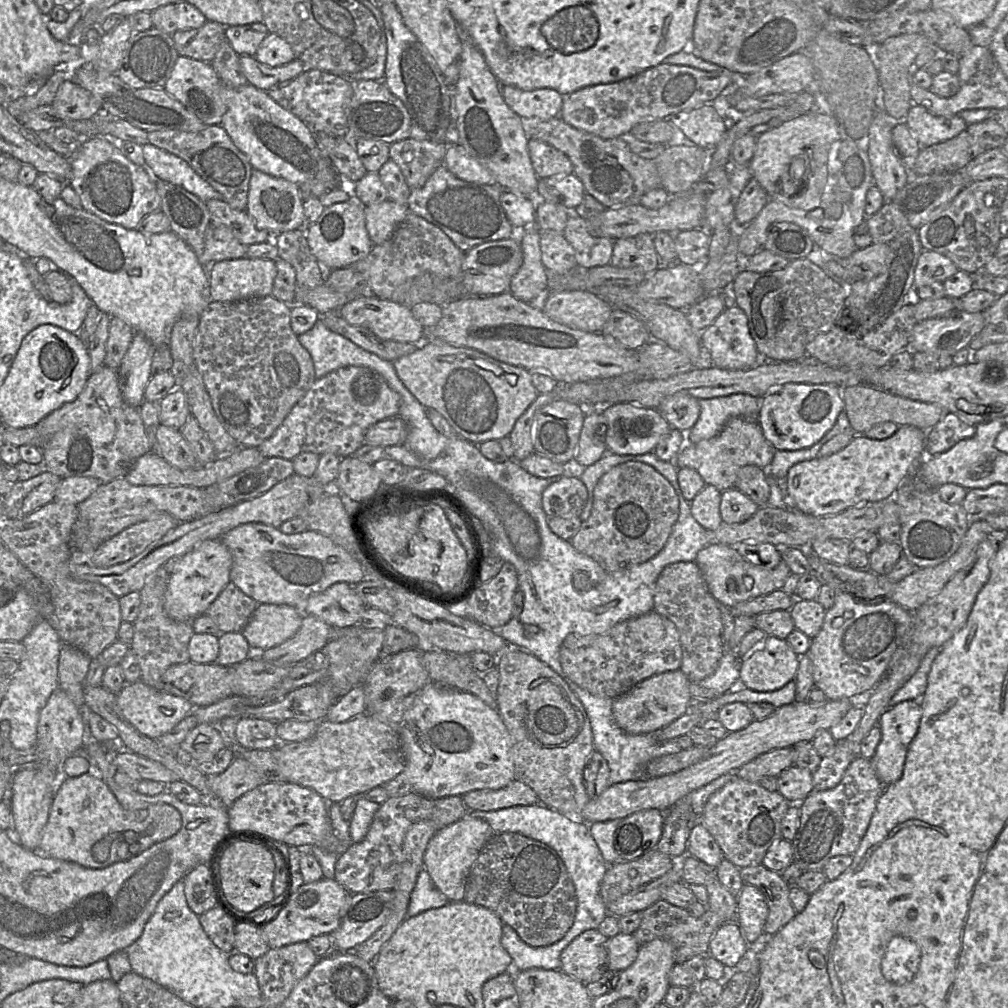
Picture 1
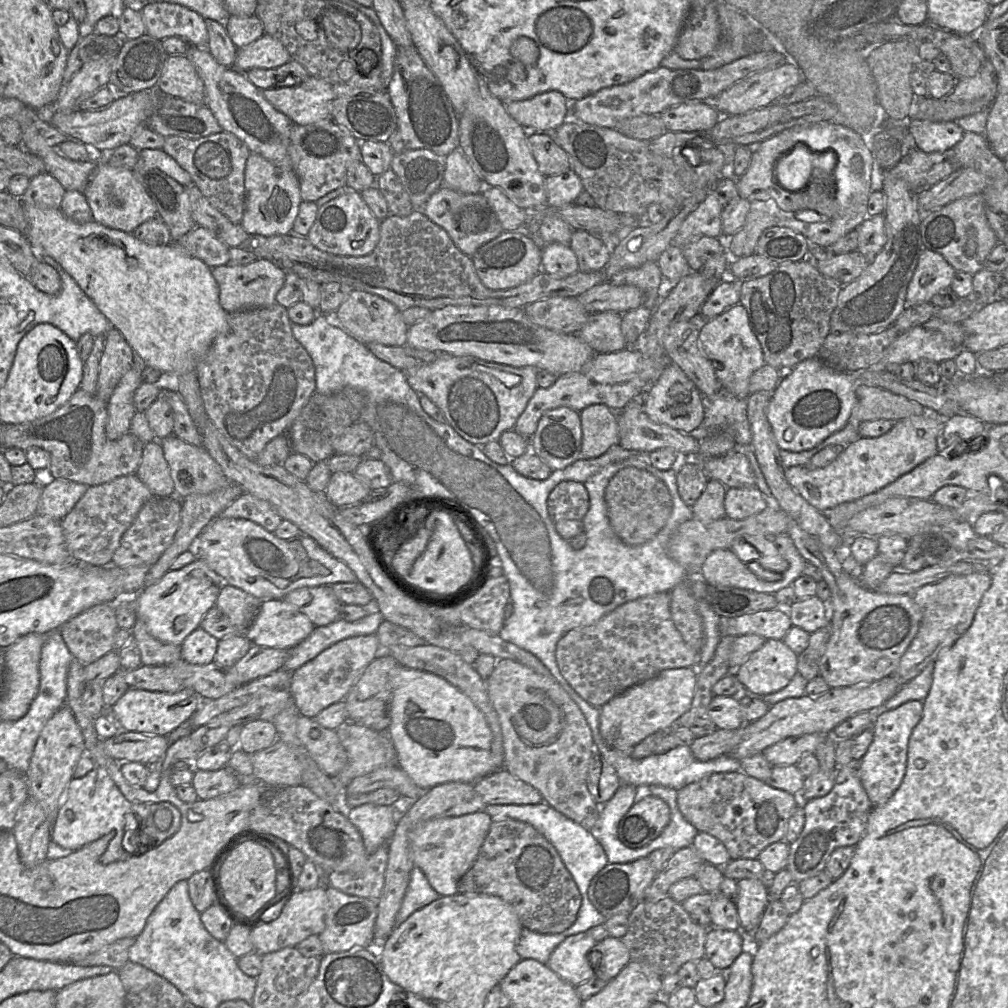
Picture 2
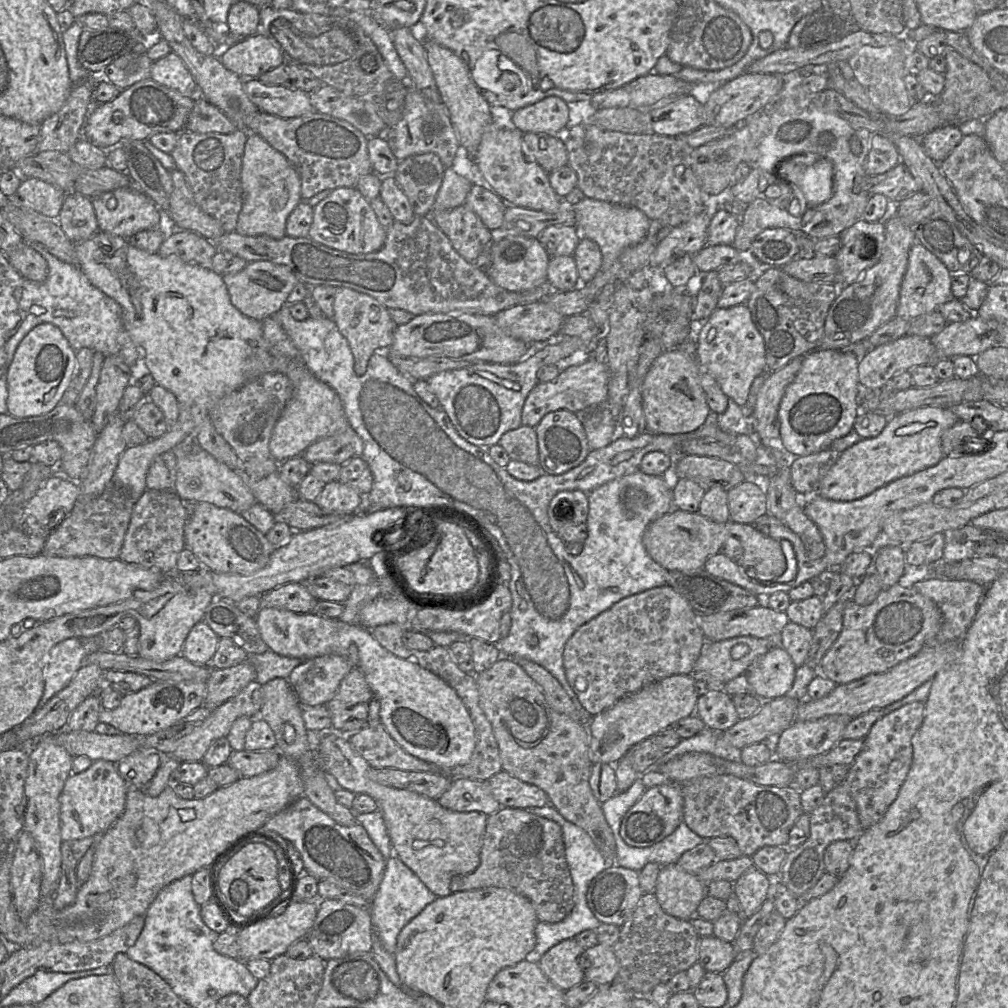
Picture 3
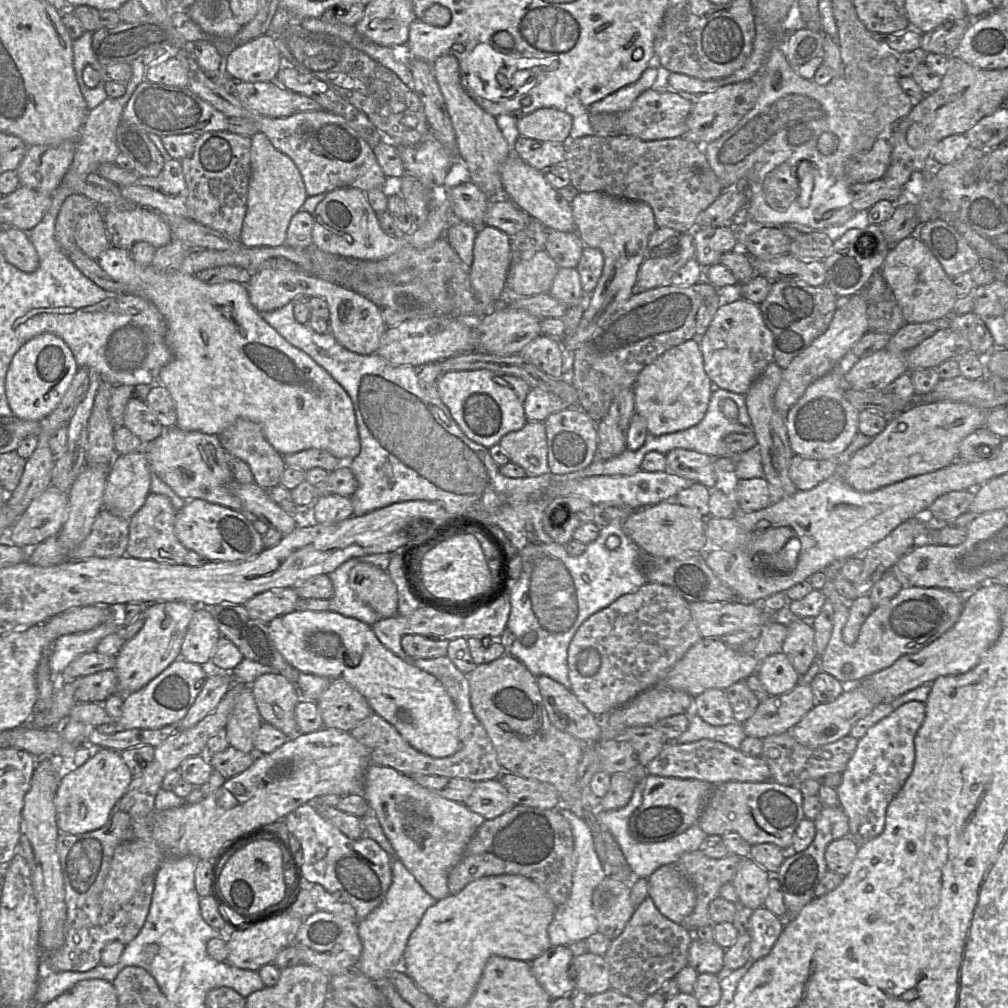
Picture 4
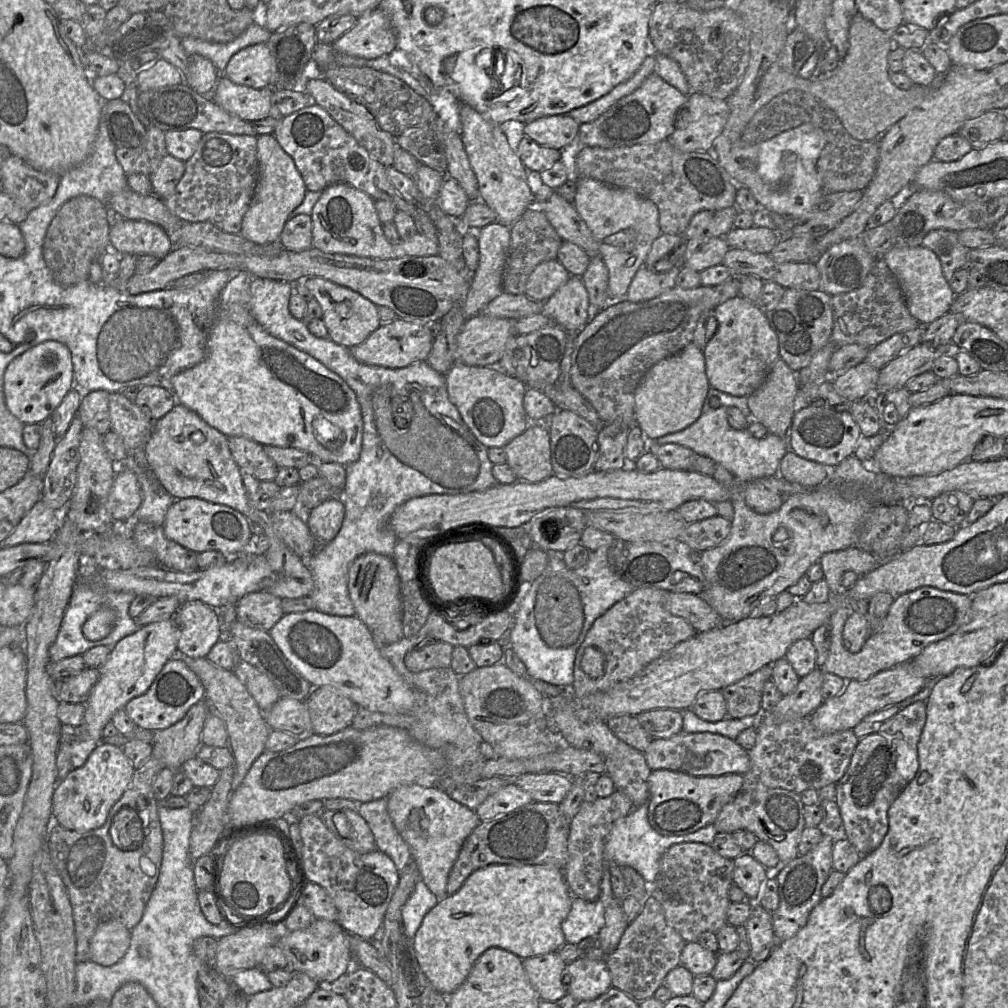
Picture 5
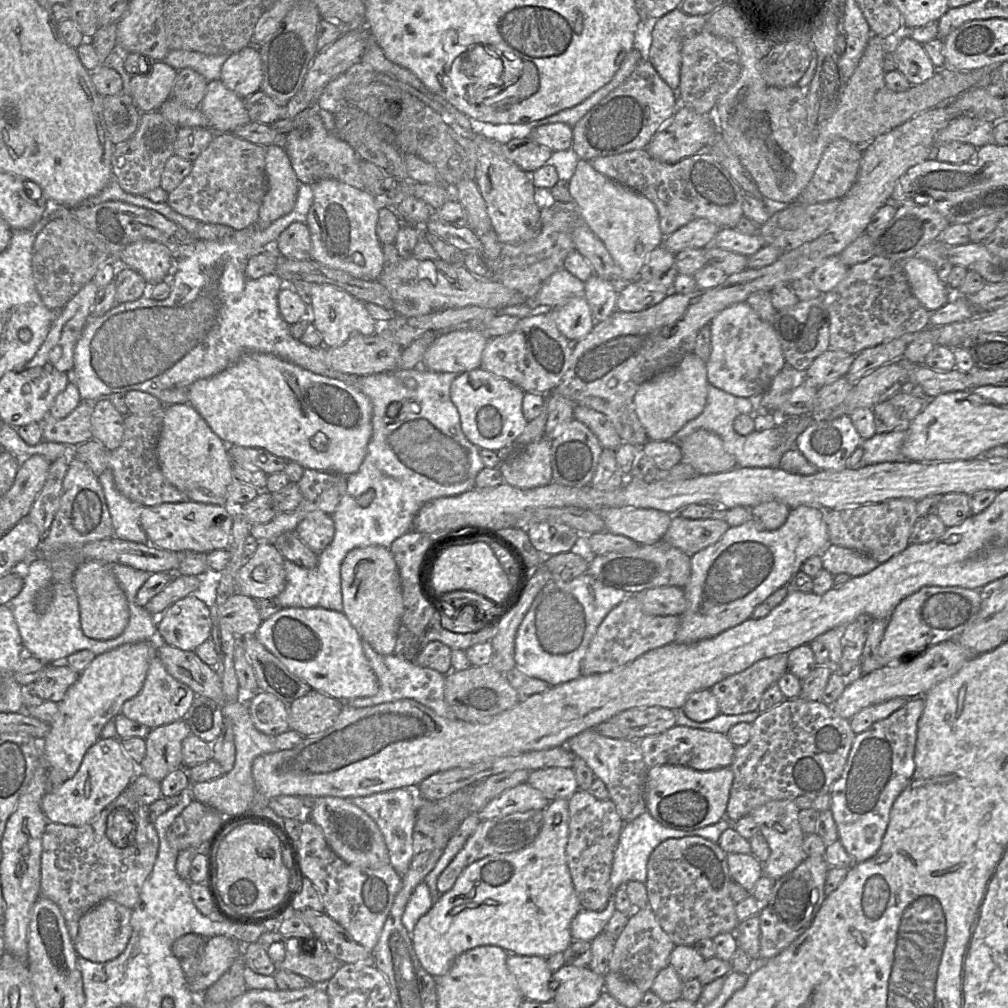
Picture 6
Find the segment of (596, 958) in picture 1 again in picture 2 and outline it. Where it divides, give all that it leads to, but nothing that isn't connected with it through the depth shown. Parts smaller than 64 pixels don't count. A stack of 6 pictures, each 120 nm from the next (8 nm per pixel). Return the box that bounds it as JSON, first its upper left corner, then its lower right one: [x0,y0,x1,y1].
[546,932,596,987]

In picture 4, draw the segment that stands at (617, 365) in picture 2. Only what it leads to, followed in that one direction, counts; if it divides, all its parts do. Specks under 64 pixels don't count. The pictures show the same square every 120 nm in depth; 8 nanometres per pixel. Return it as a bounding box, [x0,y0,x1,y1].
[524,387,568,422]

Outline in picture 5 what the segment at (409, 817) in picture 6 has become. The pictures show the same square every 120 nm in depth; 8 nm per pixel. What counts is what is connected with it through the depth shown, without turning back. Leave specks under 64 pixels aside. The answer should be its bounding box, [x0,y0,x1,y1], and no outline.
[358,797,412,873]

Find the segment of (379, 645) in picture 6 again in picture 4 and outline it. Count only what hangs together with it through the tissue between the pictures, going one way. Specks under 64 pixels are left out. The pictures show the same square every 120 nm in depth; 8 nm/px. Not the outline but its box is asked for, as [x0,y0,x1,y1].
[348,562,398,619]

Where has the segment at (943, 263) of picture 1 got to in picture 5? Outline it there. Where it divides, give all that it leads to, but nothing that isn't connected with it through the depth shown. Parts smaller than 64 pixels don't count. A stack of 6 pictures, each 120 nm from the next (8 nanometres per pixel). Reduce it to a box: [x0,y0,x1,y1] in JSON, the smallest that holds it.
[882,245,956,326]

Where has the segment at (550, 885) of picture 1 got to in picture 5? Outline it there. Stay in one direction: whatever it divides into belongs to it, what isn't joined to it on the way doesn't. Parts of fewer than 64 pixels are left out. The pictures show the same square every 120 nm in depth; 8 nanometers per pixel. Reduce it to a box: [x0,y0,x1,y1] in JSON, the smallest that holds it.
[447,802,570,895]

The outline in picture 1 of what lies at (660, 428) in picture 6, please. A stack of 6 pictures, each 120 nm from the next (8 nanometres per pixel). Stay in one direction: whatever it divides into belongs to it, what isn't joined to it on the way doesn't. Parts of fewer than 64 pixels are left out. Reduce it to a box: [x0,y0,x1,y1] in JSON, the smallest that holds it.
[657,392,700,433]

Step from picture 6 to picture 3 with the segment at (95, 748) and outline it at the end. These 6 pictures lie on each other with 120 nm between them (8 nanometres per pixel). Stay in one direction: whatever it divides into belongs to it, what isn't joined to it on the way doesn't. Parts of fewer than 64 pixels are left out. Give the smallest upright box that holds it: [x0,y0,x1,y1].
[60,760,128,841]

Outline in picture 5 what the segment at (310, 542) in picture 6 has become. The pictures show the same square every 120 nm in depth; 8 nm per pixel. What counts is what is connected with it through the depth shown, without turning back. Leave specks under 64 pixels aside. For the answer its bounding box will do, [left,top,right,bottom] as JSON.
[307,497,345,543]

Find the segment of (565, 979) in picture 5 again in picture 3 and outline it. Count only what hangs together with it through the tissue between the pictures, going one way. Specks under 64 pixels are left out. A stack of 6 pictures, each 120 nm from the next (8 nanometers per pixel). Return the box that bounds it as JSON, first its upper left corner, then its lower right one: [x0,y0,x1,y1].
[581,943,619,987]

